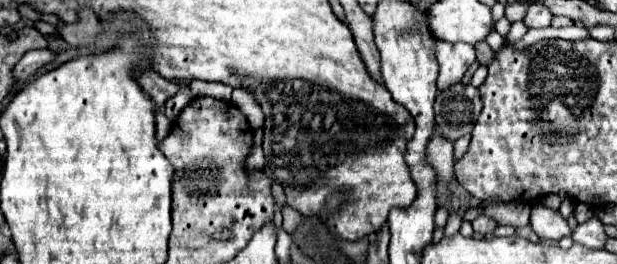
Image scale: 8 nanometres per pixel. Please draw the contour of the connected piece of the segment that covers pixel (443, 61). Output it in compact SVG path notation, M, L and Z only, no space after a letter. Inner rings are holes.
M445 40L437 42L437 62L439 62L439 90L449 88L455 82L461 82L465 70L475 62L475 48L471 44L447 44Z

